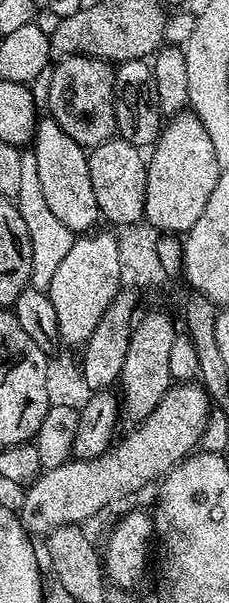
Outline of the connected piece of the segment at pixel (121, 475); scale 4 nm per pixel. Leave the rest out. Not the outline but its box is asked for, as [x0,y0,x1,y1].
[17,382,213,537]

